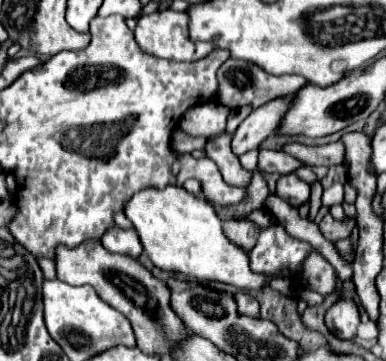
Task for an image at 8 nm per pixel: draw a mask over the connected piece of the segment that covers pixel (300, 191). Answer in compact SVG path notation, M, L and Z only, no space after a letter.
M286 174L280 176L280 180L276 182L276 194L284 198L290 206L300 208L310 198L310 186L304 180L296 178L294 174Z

